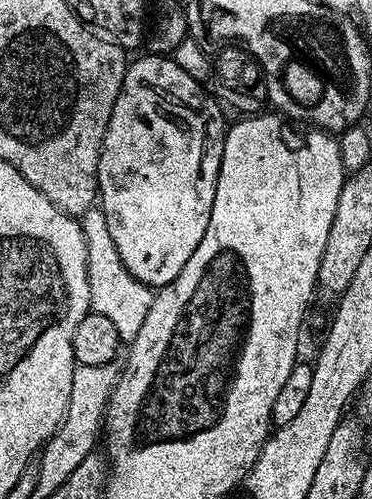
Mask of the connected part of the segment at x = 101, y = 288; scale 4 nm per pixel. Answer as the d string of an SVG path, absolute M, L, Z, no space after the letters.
M93 208L79 215L78 218L86 246L85 270L89 280L91 313L106 316L114 328L118 328L121 343L131 344L138 336L142 324L146 324L146 312L154 297L153 287L142 284L122 264L118 248L110 237L110 228L106 228L106 216L99 208Z

